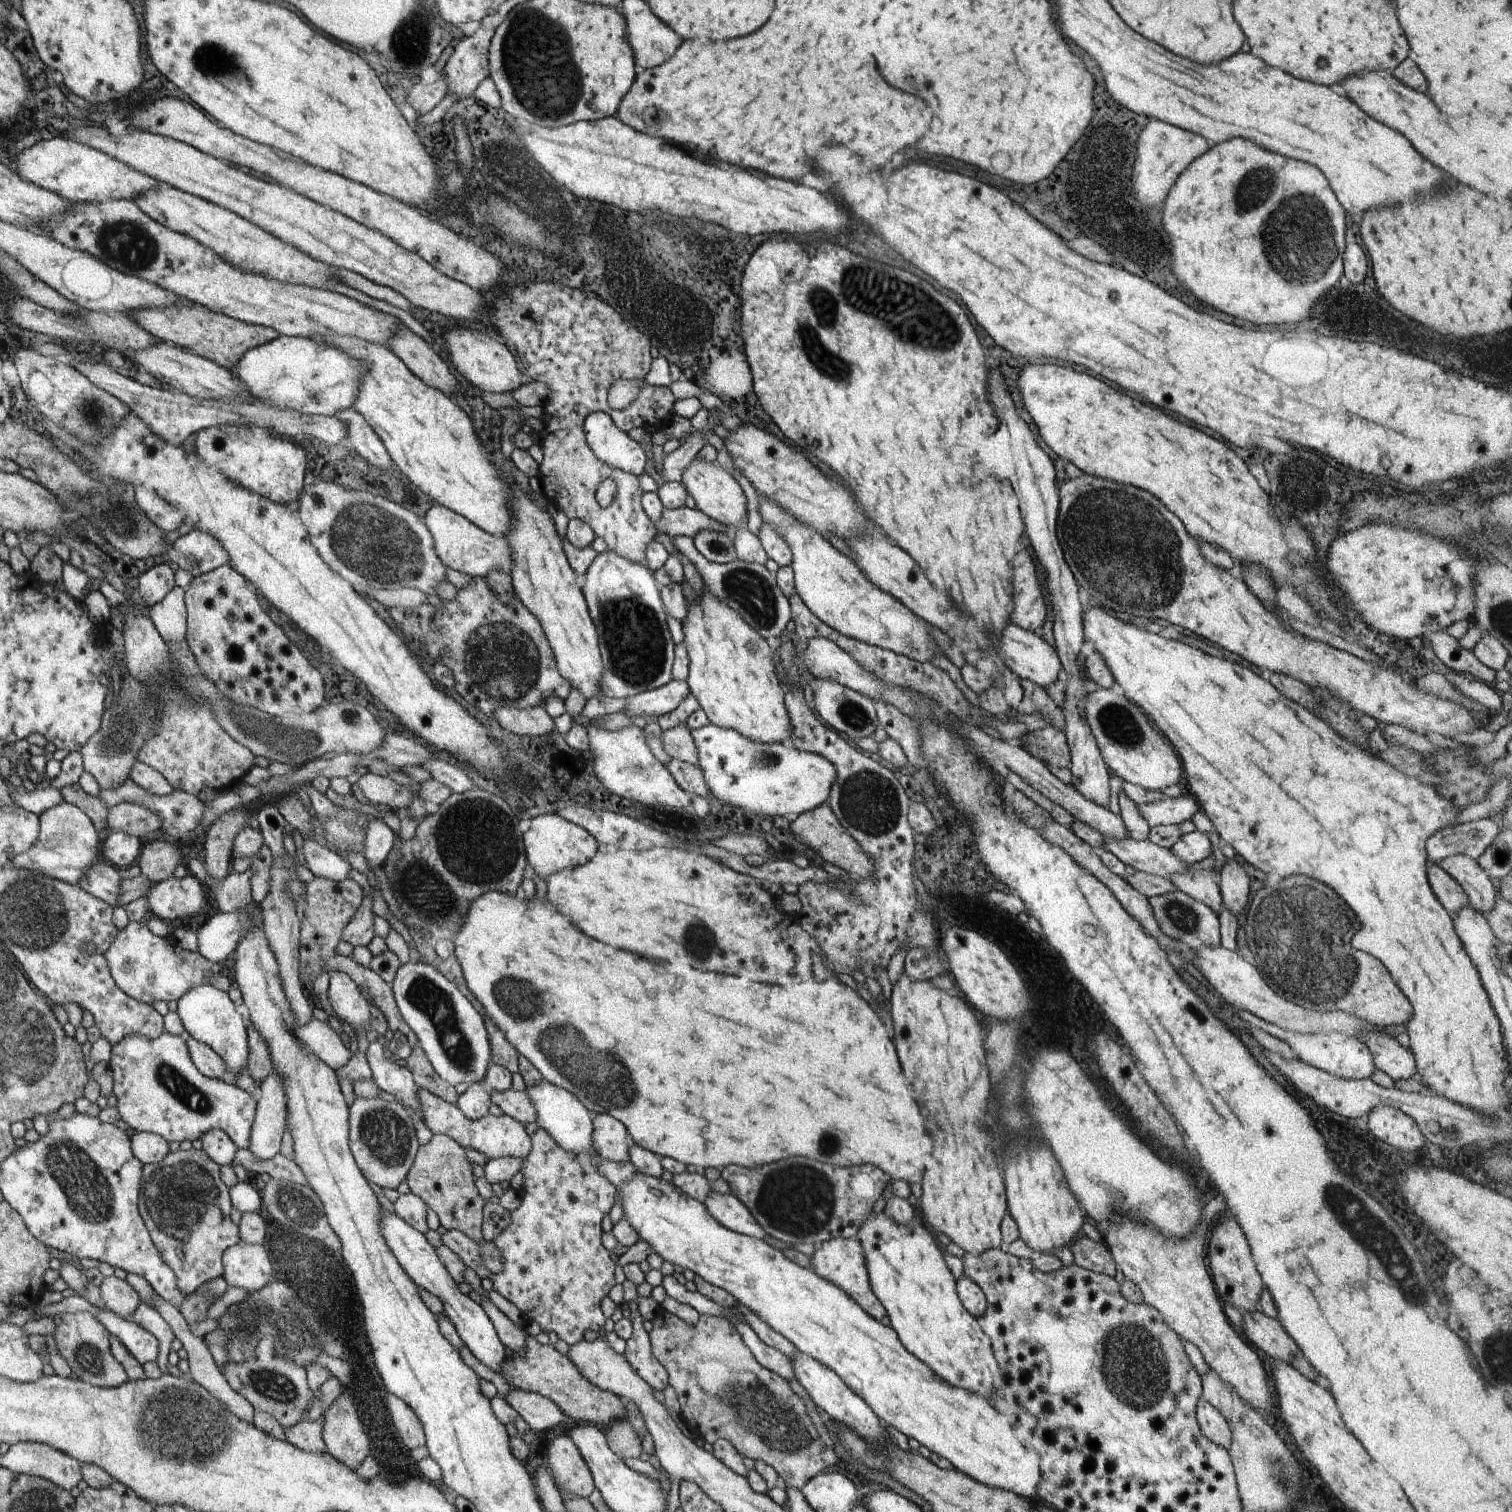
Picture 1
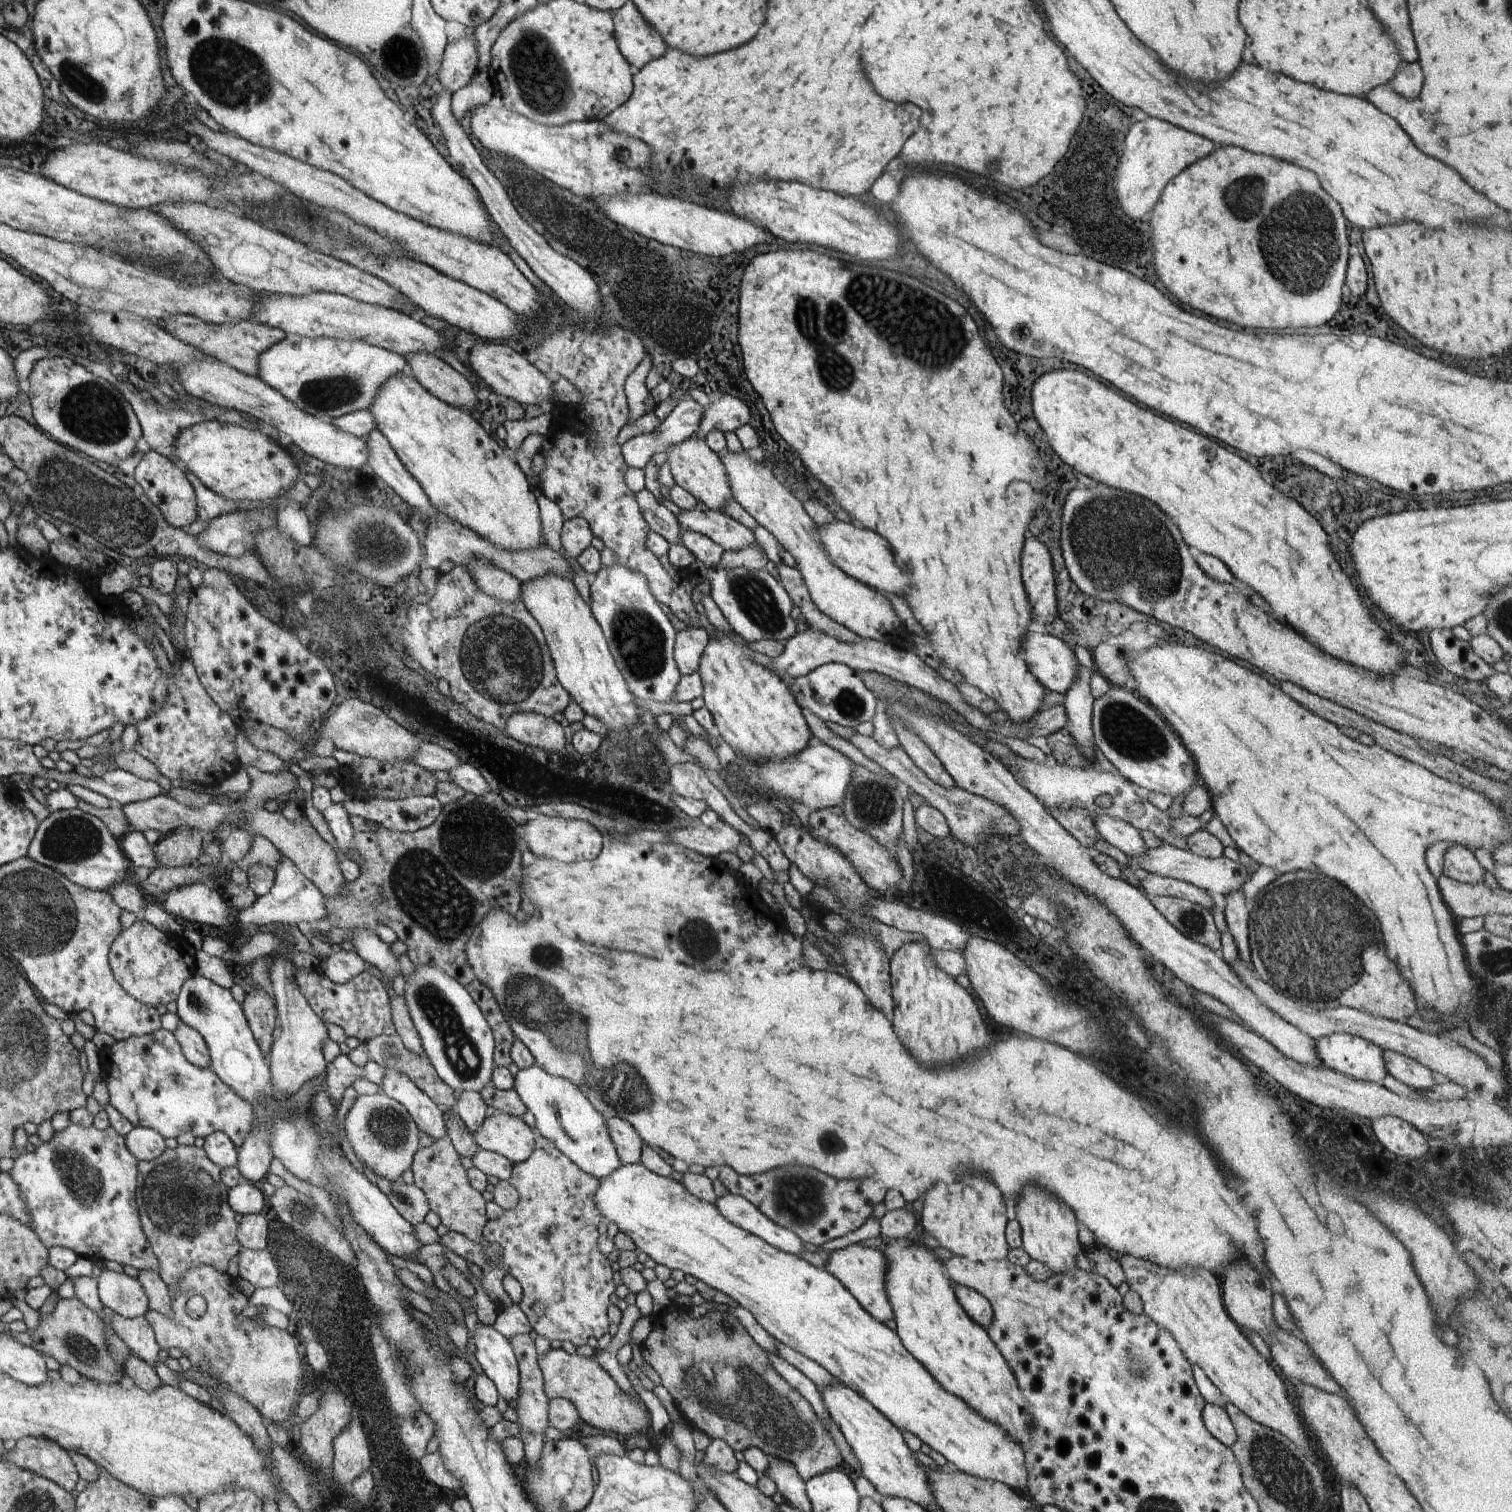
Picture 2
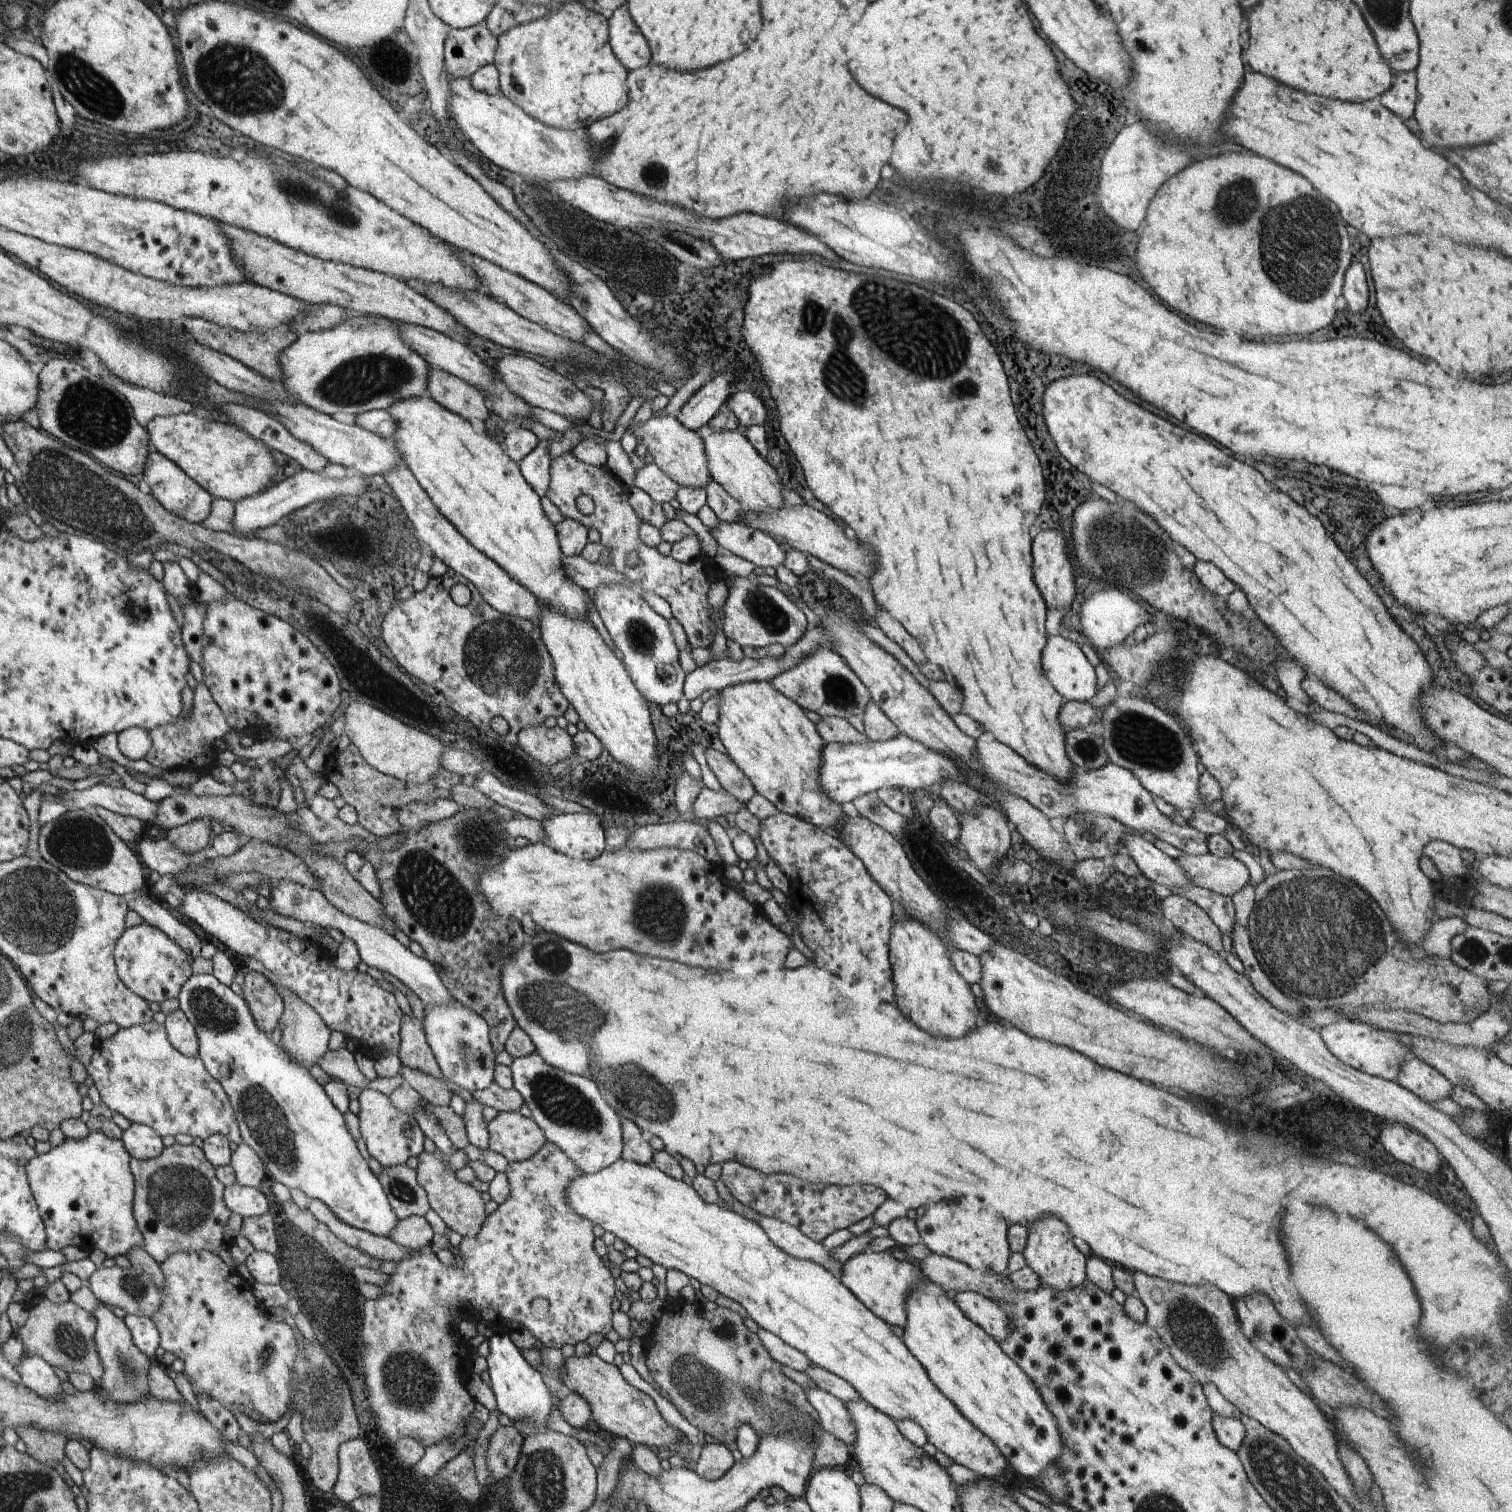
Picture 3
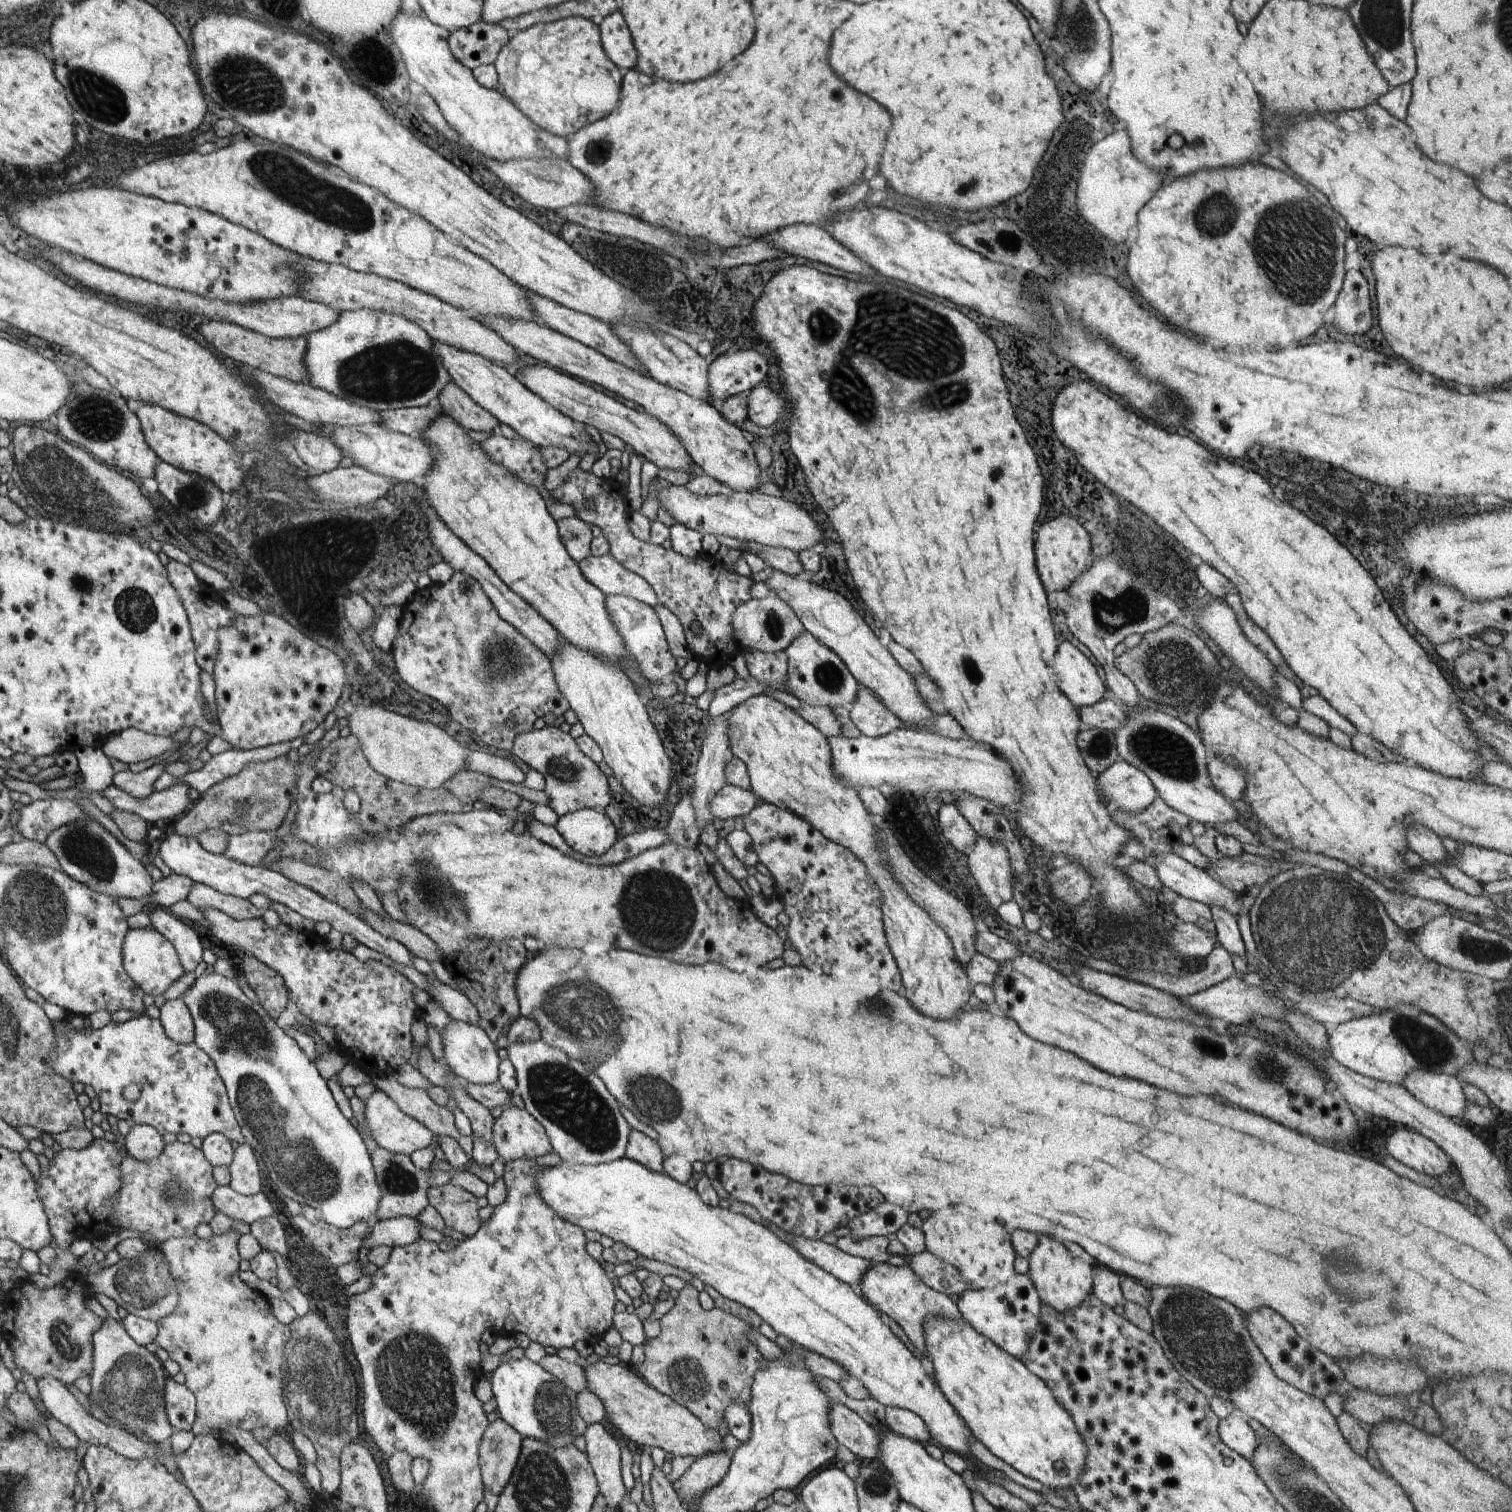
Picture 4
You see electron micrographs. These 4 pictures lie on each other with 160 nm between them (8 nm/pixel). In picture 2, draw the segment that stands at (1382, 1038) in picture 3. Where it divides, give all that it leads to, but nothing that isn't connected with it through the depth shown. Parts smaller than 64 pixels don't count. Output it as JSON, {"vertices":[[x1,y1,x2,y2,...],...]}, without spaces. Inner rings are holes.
{"vertices":[[1340,1032,1316,1039,1316,1052,1324,1067,1358,1081,1382,1086,1389,1075,1384,1050,1357,1035]]}

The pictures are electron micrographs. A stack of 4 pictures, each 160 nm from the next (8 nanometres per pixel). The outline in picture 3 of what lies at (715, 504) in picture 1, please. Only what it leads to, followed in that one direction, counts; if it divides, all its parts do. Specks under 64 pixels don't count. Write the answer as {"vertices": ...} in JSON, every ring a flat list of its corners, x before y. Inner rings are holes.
{"vertices":[[668,415,654,418,634,427,629,424,632,434,642,439,654,458,656,466,669,476,680,487,696,487,706,490,708,482,712,480,710,468,707,466,707,451,703,438,696,432,686,428,676,417]]}

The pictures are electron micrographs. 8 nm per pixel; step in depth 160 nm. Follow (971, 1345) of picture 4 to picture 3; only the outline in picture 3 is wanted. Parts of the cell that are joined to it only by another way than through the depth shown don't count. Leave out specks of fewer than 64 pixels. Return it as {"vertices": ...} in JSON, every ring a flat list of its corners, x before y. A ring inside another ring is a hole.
{"vertices":[[922,1274,923,1281,907,1297,907,1324,904,1327,906,1348,926,1370,930,1381,950,1400,973,1426,996,1444,1009,1467,1029,1481,1035,1480,1059,1459,1061,1435,1053,1415,1047,1410,1032,1380,1015,1364,980,1326,971,1322,947,1293]]}

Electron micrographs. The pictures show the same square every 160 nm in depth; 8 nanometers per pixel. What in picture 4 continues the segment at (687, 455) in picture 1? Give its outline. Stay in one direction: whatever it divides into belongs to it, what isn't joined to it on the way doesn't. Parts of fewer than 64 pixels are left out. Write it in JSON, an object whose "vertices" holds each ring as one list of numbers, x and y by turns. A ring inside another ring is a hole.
{"vertices":[[762,383,749,391,747,398,747,418,758,426,766,428,789,415,786,397,776,394]]}

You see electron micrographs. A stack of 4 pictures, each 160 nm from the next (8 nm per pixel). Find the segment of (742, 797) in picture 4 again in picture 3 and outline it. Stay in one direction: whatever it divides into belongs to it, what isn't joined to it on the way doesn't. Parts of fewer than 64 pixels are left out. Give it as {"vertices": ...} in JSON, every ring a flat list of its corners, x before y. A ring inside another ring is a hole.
{"vertices":[[707,787,698,795,692,805,694,820,699,818,716,819,718,816,726,814,736,814,737,810,746,807,742,805,734,796,724,792,715,792]]}

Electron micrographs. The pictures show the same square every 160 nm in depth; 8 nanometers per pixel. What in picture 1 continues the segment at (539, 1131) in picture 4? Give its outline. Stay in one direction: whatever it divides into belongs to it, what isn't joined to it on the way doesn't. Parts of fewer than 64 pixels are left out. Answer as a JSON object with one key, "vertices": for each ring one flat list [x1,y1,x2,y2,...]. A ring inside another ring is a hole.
{"vertices":[[418,1088,418,1102,423,1113,423,1121,434,1135,448,1135,460,1143,465,1150,472,1149,484,1153,490,1159,502,1157,516,1157,525,1159,530,1153,530,1136,524,1130,524,1124,520,1124,515,1118,508,1115,499,1117,488,1114,481,1119,469,1119,457,1105,446,1102,432,1091]]}

